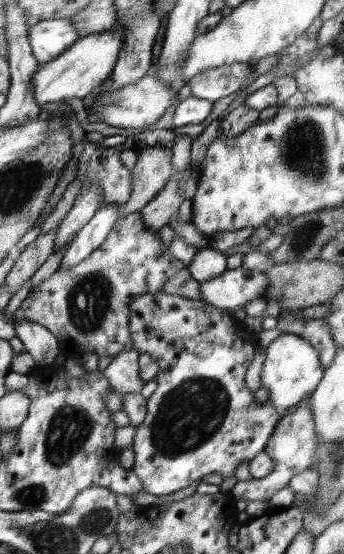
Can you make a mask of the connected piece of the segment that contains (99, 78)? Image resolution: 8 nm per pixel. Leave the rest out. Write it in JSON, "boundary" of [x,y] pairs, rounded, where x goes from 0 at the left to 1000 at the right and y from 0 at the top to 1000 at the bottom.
{"boundary":[[[346,40],[331,54],[233,65],[227,74],[183,97],[148,112],[108,119],[108,128],[96,135],[96,152],[110,190],[134,184],[177,184],[186,177],[235,177],[253,182],[259,170],[305,150],[334,121],[349,87],[355,87],[360,54]]]}

